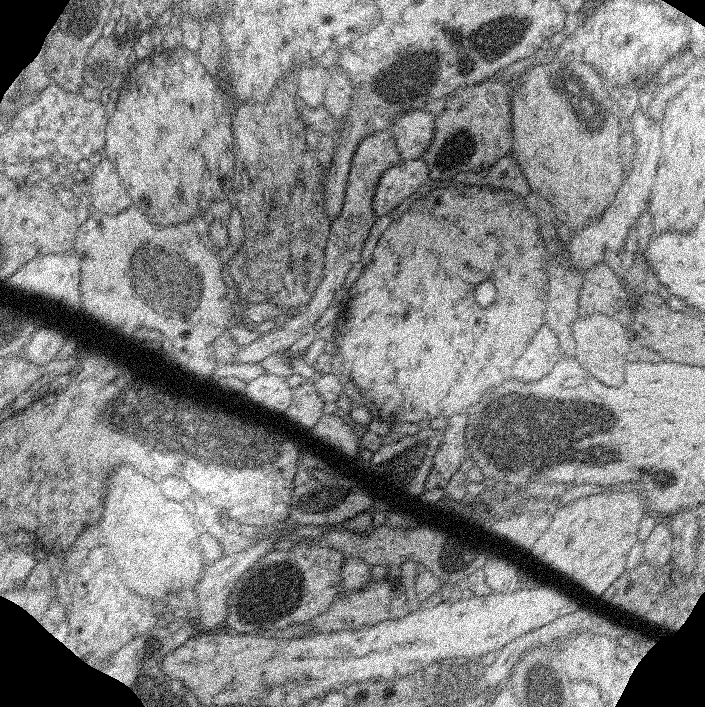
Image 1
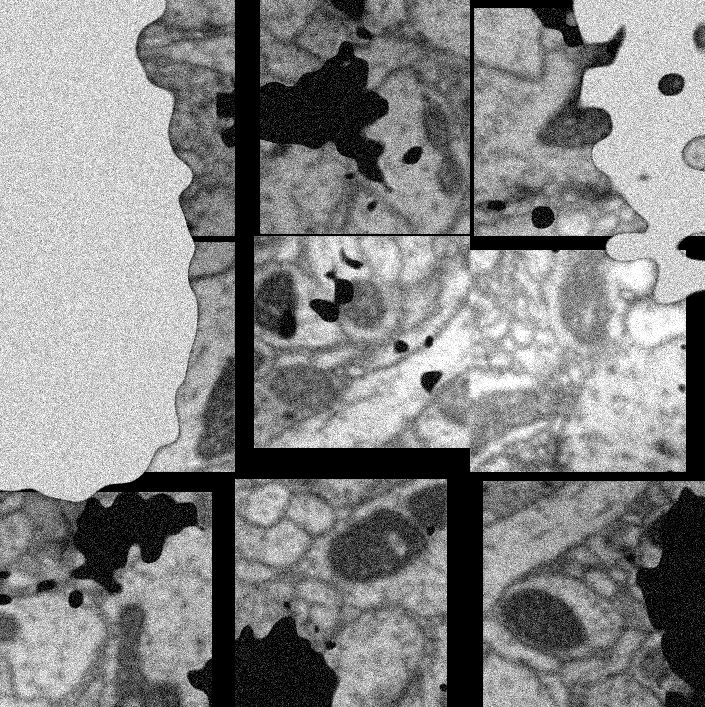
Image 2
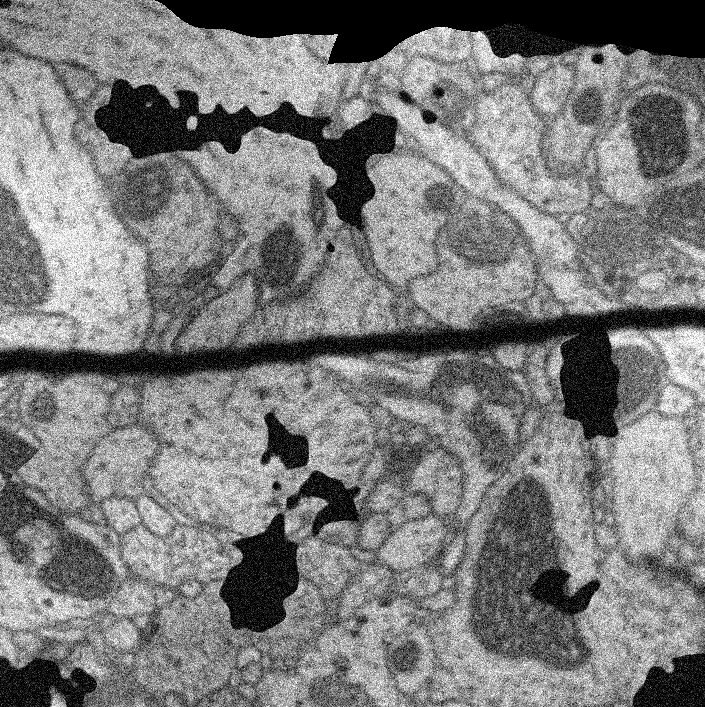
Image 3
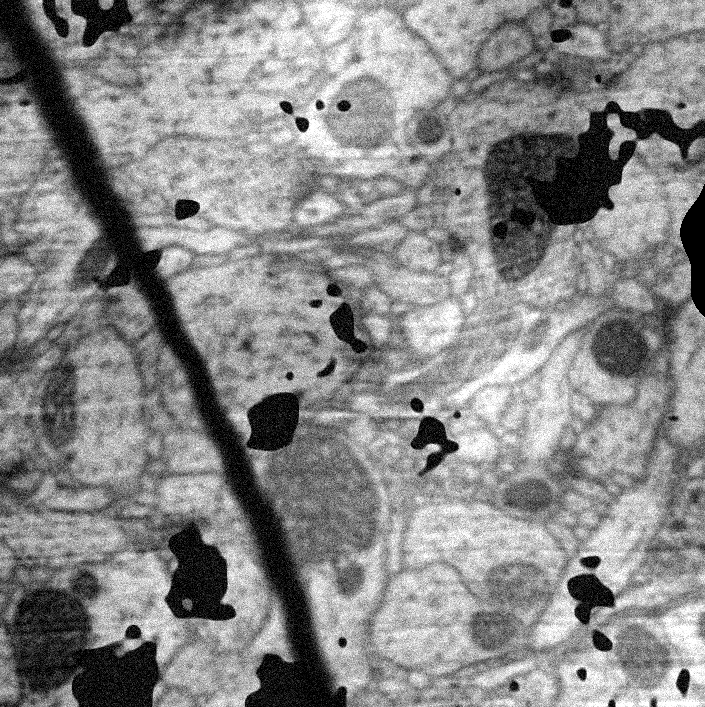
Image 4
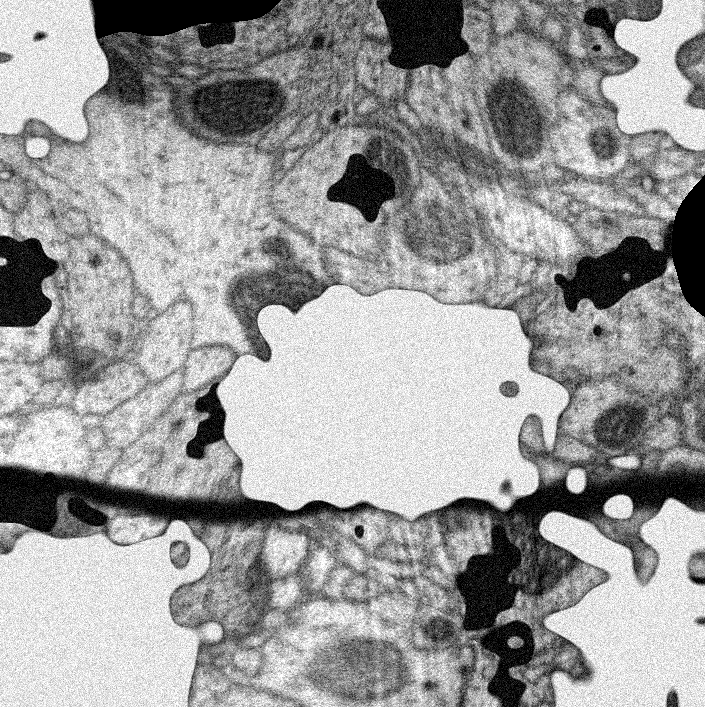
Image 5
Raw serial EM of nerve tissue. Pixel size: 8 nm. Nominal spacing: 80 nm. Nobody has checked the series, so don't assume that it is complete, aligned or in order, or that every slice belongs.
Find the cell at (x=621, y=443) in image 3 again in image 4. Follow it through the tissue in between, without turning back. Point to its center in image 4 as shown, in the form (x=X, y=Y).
(x=625, y=210)

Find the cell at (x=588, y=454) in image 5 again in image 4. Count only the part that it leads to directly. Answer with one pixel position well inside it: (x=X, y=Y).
(x=526, y=496)

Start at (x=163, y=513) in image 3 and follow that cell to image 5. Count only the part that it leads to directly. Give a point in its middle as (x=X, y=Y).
(x=146, y=532)

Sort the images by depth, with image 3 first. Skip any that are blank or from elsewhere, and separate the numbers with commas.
3, 2, 1, 4, 5

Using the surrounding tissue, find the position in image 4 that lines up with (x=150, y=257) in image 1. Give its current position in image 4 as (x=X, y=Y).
(x=356, y=89)

